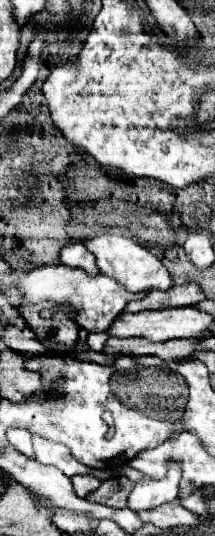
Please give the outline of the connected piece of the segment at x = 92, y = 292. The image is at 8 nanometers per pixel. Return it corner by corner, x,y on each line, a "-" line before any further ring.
44,265
38,267
30,273
26,273
18,285
16,285
24,295
26,301
36,303
36,301
54,301
54,303
70,303
76,309
76,321
82,329
86,331
106,331
106,325
114,321
124,309
124,305
132,299
142,299
146,293
130,293
128,289
122,289
118,281
112,277
106,277
104,273
90,275
84,273
82,269
70,269
66,265

